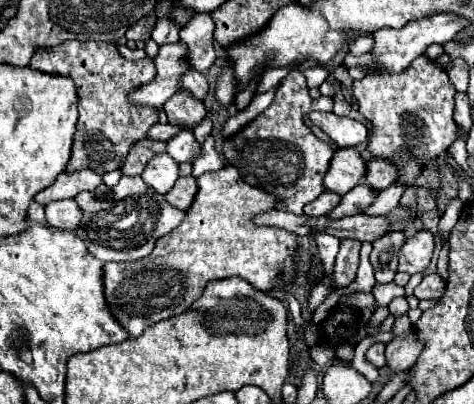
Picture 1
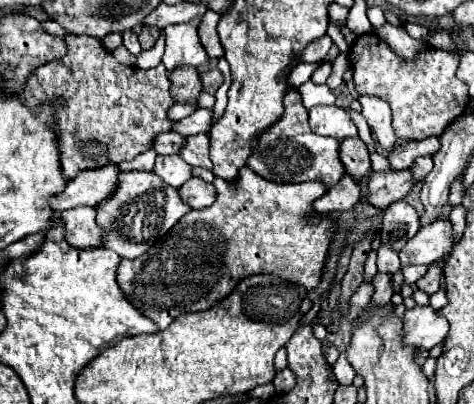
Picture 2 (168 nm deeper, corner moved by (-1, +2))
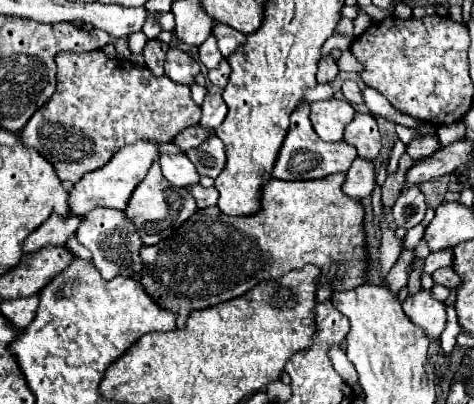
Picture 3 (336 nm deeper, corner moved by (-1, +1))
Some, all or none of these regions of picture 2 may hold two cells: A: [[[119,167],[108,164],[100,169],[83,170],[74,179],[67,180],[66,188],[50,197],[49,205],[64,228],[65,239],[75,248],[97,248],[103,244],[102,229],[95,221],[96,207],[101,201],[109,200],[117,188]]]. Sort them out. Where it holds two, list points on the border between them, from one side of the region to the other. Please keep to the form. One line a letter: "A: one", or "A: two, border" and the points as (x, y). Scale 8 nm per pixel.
A: two, border (94, 208), (88, 205), (80, 205), (61, 210), (57, 214)

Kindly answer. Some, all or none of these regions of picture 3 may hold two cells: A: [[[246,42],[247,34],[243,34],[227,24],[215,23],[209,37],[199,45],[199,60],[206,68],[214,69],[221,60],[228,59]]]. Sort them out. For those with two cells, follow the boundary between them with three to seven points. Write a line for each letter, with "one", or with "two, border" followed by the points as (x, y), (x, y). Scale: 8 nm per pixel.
A: two, border (213, 31), (212, 35), (216, 39), (217, 48), (223, 58)

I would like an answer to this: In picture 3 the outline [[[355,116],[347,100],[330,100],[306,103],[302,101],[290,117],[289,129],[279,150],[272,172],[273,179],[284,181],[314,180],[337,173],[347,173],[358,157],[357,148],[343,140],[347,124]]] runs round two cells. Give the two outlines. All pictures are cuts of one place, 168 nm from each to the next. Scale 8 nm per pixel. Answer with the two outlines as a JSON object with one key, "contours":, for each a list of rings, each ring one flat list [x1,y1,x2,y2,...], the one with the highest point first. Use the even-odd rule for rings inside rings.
{"contours":[[[330,100,309,103,310,122,314,131,325,142,343,140,347,124,352,122,355,111,347,100]],[[302,101,291,114,289,129,272,172,273,179,284,181,314,180,337,173,347,173,352,162,358,157,357,148,345,140,330,143,320,139,312,127,309,113,309,103]]]}

